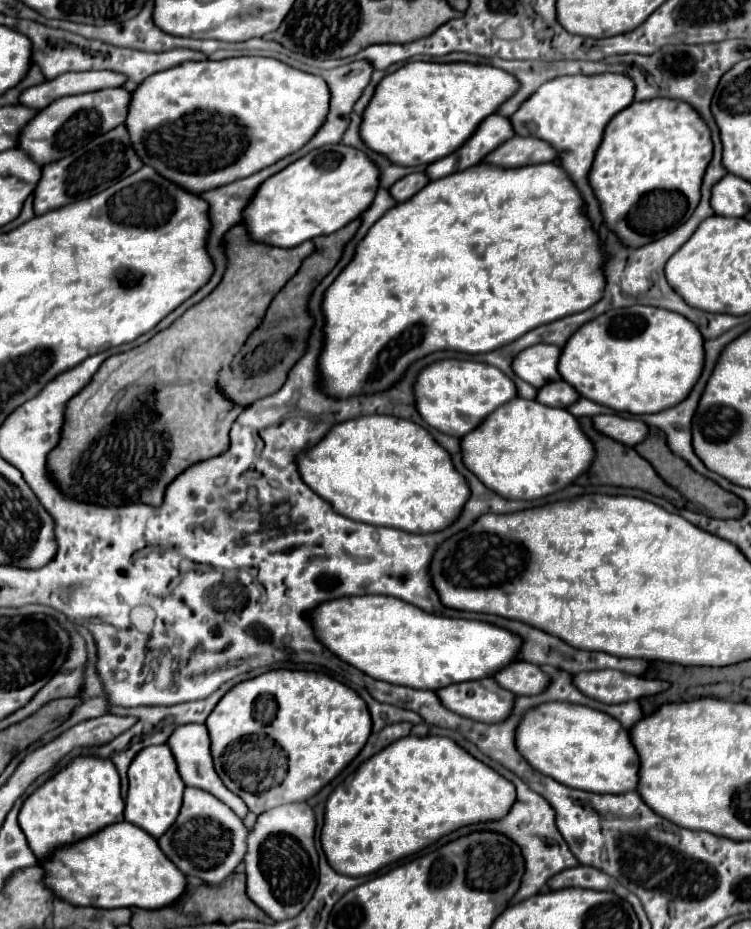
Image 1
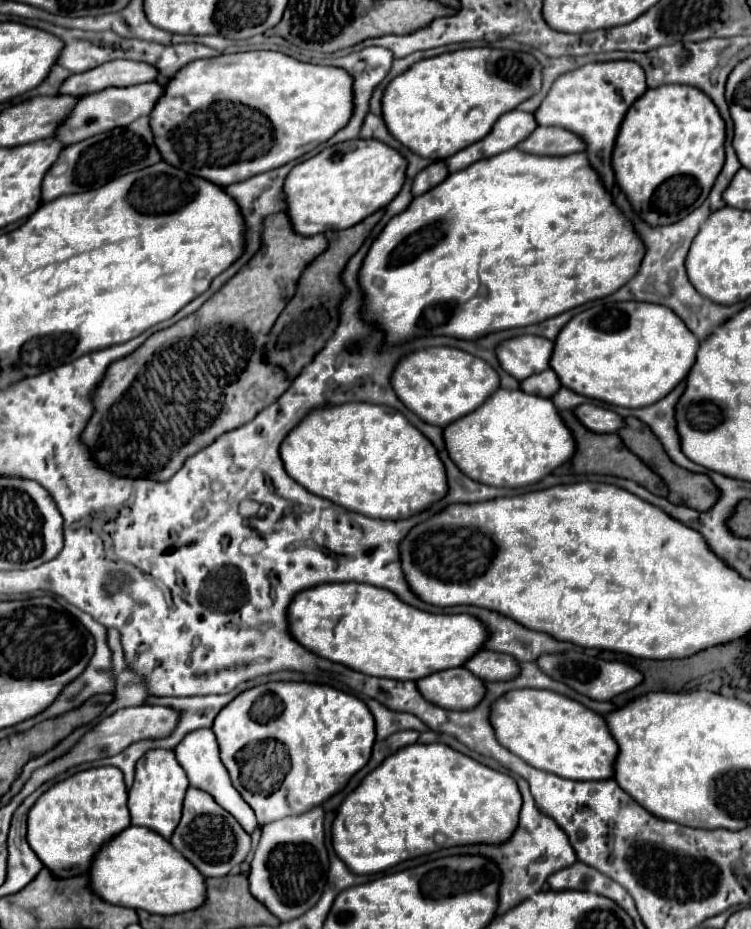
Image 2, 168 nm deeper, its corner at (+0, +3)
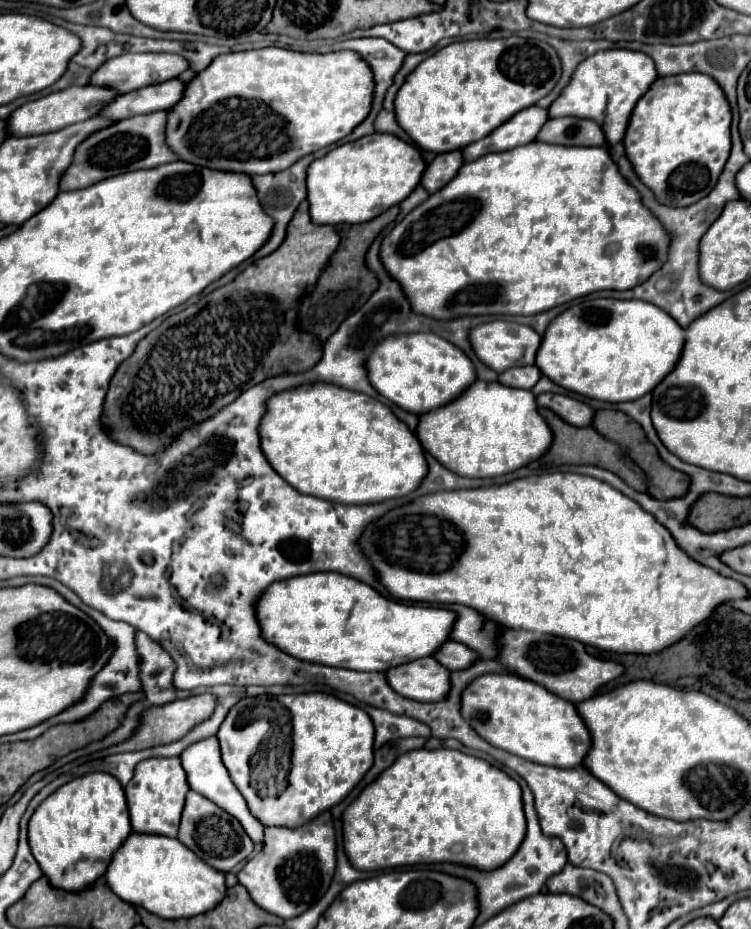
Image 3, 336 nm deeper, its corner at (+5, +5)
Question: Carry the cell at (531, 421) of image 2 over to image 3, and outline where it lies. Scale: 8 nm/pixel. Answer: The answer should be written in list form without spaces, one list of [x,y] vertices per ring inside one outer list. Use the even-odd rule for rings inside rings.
[[[479,381],[453,405],[419,419],[417,437],[437,461],[461,477],[499,477],[513,473],[549,451],[553,435],[537,411],[531,391],[513,389],[501,383]]]

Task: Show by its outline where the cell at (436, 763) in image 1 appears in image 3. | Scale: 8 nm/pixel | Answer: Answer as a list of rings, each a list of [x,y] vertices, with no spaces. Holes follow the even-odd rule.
[[[413,749],[395,759],[393,765],[389,765],[379,777],[369,783],[359,797],[353,799],[353,803],[343,811],[341,817],[343,823],[343,849],[345,855],[349,857],[351,865],[361,871],[381,871],[381,869],[391,869],[391,867],[401,867],[401,865],[417,865],[417,863],[439,863],[439,861],[455,861],[463,865],[473,865],[477,869],[497,869],[497,865],[503,865],[521,845],[525,837],[525,815],[523,815],[523,803],[521,803],[521,789],[519,783],[513,781],[507,773],[503,773],[499,767],[493,767],[485,759],[477,759],[471,755],[465,755],[461,751],[453,749]]]

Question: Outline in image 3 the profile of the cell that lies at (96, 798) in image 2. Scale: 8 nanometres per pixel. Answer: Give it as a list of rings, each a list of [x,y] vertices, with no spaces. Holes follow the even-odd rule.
[[[91,771],[71,779],[51,793],[29,821],[29,847],[43,875],[57,889],[81,891],[101,877],[123,839],[131,833],[125,791],[121,783],[103,771]]]

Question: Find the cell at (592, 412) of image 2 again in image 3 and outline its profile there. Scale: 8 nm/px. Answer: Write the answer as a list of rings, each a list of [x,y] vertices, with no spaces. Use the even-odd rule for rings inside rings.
[[[543,393],[537,397],[539,407],[549,407],[555,411],[563,421],[575,427],[589,427],[595,419],[595,409],[587,403],[567,397],[567,395],[555,395],[555,393]]]

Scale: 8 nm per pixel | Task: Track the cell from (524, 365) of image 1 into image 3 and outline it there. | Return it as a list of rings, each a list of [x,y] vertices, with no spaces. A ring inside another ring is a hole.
[[[491,321],[491,323],[479,325],[471,331],[469,339],[471,339],[473,351],[477,353],[477,357],[497,373],[503,373],[519,365],[533,365],[537,357],[537,349],[541,345],[541,337],[531,327],[509,323],[509,321]]]

